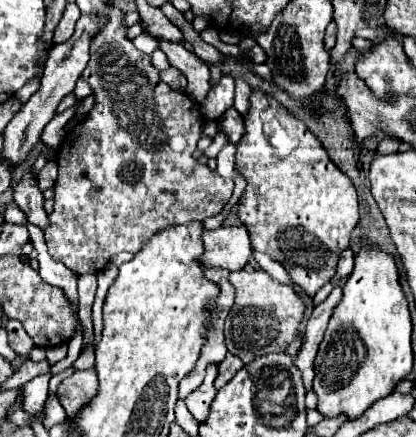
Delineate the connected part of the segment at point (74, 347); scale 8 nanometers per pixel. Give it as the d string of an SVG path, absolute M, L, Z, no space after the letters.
M78 326L78 334L74 334L74 338L68 342L68 356L51 367L50 370L53 375L59 373L61 370L70 368L76 362L76 358L80 354L80 342L82 342L82 326Z

